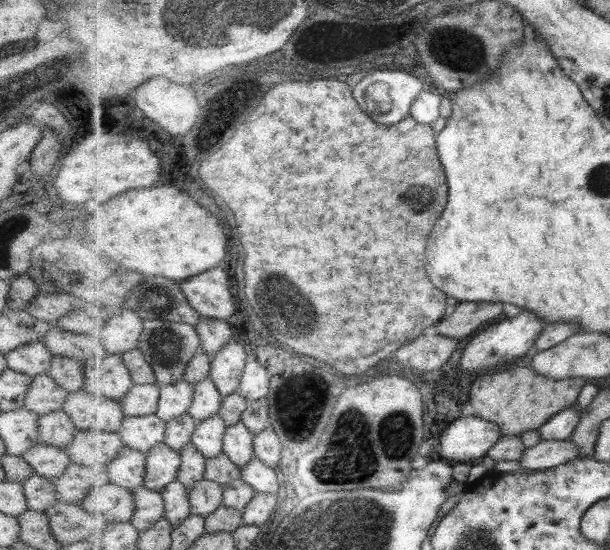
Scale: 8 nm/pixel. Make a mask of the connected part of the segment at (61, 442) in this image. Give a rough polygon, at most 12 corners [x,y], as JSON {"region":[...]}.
{"region":[[62,410],[38,417],[38,438],[64,449],[76,431]]}

